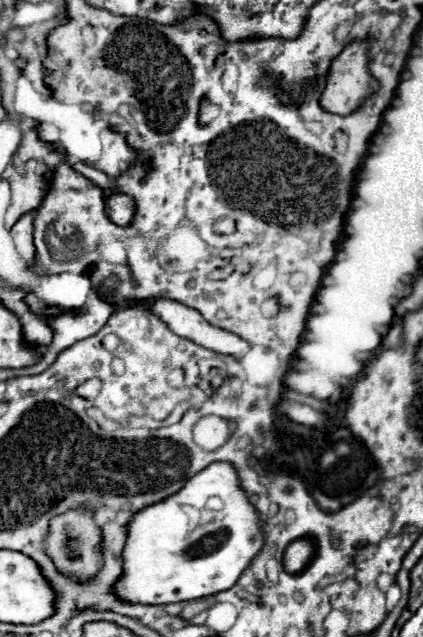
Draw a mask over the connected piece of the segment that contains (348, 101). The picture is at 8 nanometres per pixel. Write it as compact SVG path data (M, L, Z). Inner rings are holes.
M354 41L348 47L344 47L344 51L340 53L340 57L336 57L332 61L332 71L328 75L328 83L326 89L320 97L320 105L336 115L348 115L354 109L358 109L364 101L364 97L374 91L378 85L376 81L368 75L368 41Z

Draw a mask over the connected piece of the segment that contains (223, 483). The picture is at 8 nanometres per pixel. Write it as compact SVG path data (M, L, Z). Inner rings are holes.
M212 463L190 477L180 491L140 509L140 513L130 519L122 553L124 577L112 585L112 593L128 603L166 605L226 591L260 551L260 529L262 523L240 489L234 467L230 463ZM206 501L220 501L220 509L206 507ZM188 513L200 513L192 531Z

